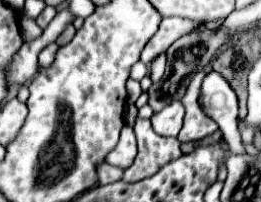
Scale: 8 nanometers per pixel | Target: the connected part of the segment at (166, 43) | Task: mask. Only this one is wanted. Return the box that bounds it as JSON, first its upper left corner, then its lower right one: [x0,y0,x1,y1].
[140,17,200,65]

